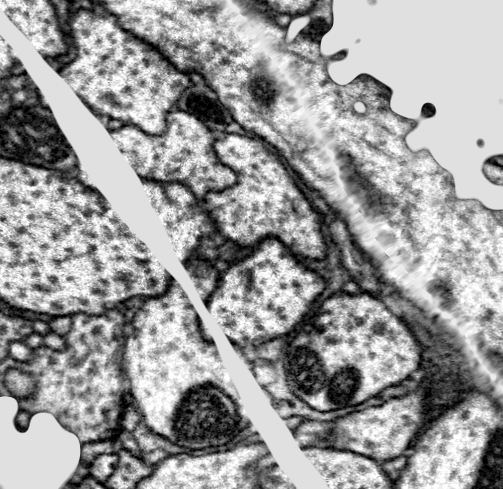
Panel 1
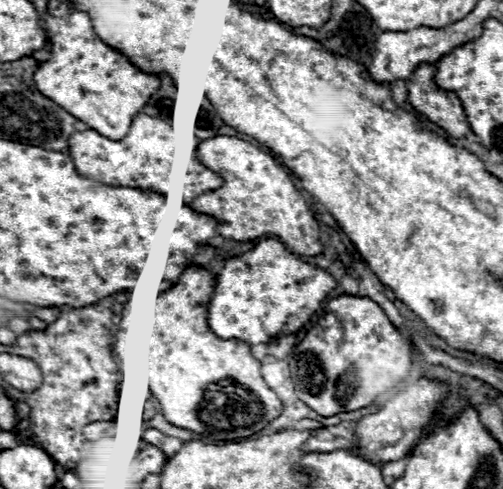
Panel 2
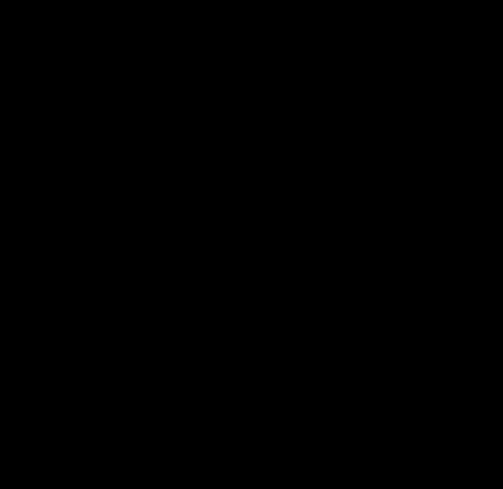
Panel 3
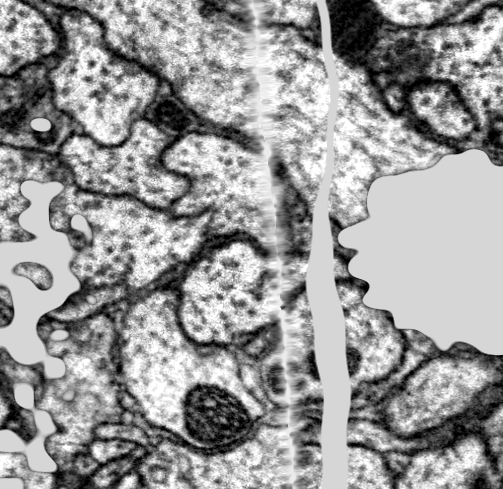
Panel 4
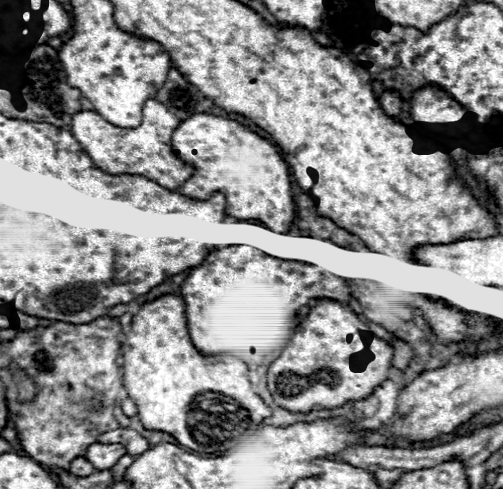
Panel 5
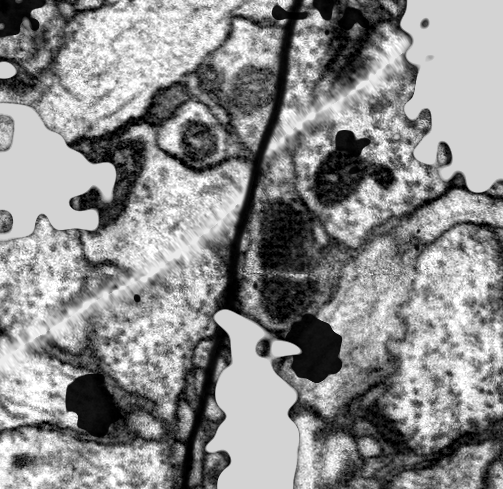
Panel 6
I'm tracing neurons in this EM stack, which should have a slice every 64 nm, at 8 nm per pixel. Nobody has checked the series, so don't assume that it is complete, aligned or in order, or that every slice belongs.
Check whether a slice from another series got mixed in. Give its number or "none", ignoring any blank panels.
6

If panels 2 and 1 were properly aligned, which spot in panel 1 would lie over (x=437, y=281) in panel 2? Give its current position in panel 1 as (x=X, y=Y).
(x=436, y=270)

